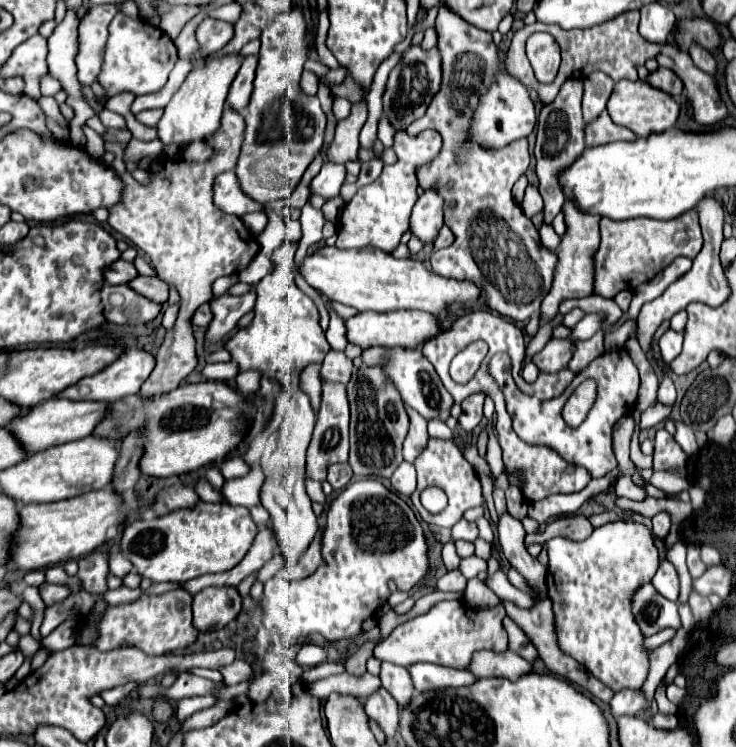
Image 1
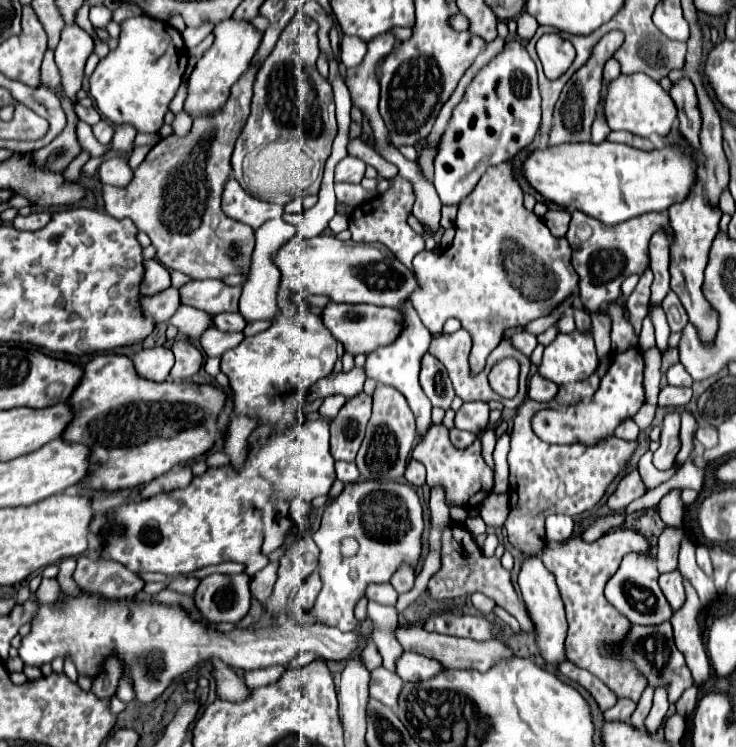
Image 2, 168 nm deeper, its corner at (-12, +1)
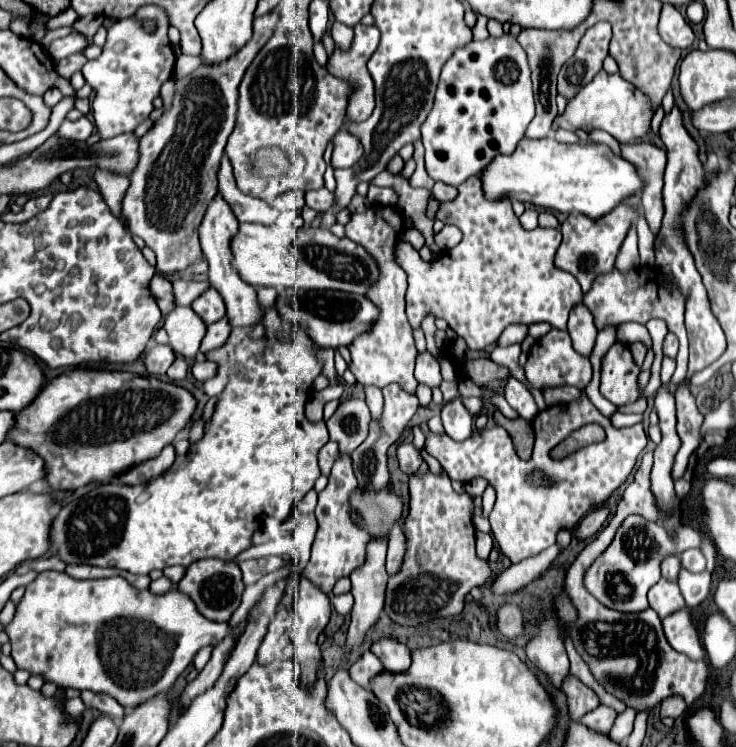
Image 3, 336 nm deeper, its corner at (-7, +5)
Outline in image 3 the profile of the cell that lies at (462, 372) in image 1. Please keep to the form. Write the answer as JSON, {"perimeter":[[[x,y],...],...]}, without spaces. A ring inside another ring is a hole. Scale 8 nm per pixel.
{"perimeter":[[[471,176],[467,182],[463,182],[459,186],[457,200],[441,204],[437,210],[437,218],[445,224],[457,226],[463,234],[461,242],[455,248],[443,252],[437,262],[423,262],[419,252],[406,242],[400,242],[395,248],[397,264],[409,276],[407,318],[413,330],[421,328],[425,316],[443,318],[449,322],[451,330],[467,342],[471,350],[489,350],[509,324],[549,322],[559,330],[567,328],[567,316],[571,308],[581,302],[581,286],[569,272],[563,272],[561,268],[553,266],[553,256],[561,244],[559,230],[539,226],[535,230],[525,230],[519,218],[513,214],[511,200],[487,200],[483,196],[479,176]]]}

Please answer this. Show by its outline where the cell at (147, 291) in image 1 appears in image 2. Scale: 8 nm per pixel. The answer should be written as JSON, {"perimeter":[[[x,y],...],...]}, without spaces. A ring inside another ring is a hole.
{"perimeter":[[[196,280],[180,288],[182,304],[194,306],[210,316],[220,312],[238,312],[242,288],[230,288],[222,280]]]}

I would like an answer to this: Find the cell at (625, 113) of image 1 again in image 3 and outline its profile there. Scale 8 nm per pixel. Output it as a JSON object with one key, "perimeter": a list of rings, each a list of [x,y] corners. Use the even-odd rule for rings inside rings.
{"perimeter":[[[601,70],[585,88],[579,92],[565,108],[565,114],[555,120],[557,126],[563,126],[567,130],[583,128],[589,132],[591,128],[601,128],[615,136],[619,142],[631,142],[635,138],[643,138],[651,128],[651,104],[647,104],[647,96],[639,92],[639,88],[627,80],[623,80],[619,74],[607,74]]]}

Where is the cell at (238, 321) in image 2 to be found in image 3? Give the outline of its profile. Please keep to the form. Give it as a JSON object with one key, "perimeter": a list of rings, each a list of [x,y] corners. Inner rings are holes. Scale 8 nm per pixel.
{"perimeter":[[[223,316],[223,320],[219,320],[217,324],[207,326],[207,334],[205,334],[203,342],[201,342],[201,352],[205,354],[205,352],[221,346],[229,338],[229,332],[231,332],[231,328],[227,324],[227,316]]]}

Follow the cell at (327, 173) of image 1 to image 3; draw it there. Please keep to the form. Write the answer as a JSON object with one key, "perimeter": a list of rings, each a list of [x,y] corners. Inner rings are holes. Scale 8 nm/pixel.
{"perimeter":[[[339,130],[335,136],[335,150],[333,150],[333,158],[331,158],[331,166],[335,170],[339,168],[351,168],[353,164],[359,162],[359,158],[363,156],[363,146],[361,142],[347,134],[345,130]]]}

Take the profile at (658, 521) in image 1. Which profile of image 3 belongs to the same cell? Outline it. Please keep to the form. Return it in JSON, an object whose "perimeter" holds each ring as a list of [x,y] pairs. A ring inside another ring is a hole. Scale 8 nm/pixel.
{"perimeter":[[[667,556],[667,560],[663,560],[663,564],[661,564],[661,574],[663,574],[663,578],[675,582],[677,574],[679,574],[679,568],[681,568],[679,558],[677,556]]]}

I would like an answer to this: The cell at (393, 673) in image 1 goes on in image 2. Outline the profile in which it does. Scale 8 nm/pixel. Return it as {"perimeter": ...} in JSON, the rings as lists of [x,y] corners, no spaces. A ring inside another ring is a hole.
{"perimeter":[[[368,602],[366,614],[368,614],[368,620],[374,624],[372,638],[374,638],[378,650],[384,658],[384,668],[394,670],[396,658],[400,658],[404,652],[402,646],[398,644],[396,636],[394,636],[396,628],[398,628],[396,608],[394,606],[382,606],[376,602]]]}

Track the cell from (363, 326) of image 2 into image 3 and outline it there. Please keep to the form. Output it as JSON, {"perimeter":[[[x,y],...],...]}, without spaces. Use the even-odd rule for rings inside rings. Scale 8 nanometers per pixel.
{"perimeter":[[[287,288],[279,294],[277,304],[275,304],[279,316],[287,318],[295,326],[299,326],[303,332],[309,334],[311,340],[315,340],[323,348],[341,348],[341,346],[351,346],[355,336],[361,336],[375,324],[379,318],[379,308],[371,304],[367,296],[359,294],[349,294],[349,292],[339,292],[339,290],[299,290],[299,288]]]}

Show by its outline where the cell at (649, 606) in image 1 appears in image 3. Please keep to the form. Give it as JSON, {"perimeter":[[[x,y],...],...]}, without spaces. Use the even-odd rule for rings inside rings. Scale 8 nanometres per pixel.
{"perimeter":[[[629,516],[617,530],[611,546],[587,570],[585,588],[607,608],[619,612],[643,612],[649,608],[649,588],[661,578],[661,560],[669,552],[683,552],[685,548],[701,548],[701,536],[693,528],[681,526],[677,538],[673,540],[657,522],[647,522],[641,516]]]}

